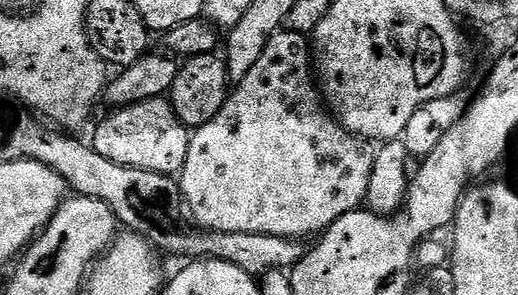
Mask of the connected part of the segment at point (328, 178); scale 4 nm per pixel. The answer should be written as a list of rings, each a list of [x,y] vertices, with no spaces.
[[[284,29],[268,40],[261,52],[261,60],[257,60],[257,64],[253,64],[249,76],[240,78],[234,83],[221,112],[217,112],[217,116],[213,120],[209,120],[209,124],[198,127],[190,135],[190,139],[191,143],[187,149],[185,164],[177,181],[179,193],[183,195],[186,209],[189,211],[190,217],[191,214],[195,217],[194,225],[204,231],[217,234],[221,232],[253,232],[254,234],[307,240],[310,234],[322,235],[323,231],[328,230],[334,222],[341,220],[341,216],[345,216],[345,212],[353,212],[366,203],[369,172],[373,172],[376,147],[368,139],[349,133],[329,113],[328,107],[321,97],[316,75],[313,73],[313,54],[309,49],[308,39],[302,34],[295,34],[292,30]]]

